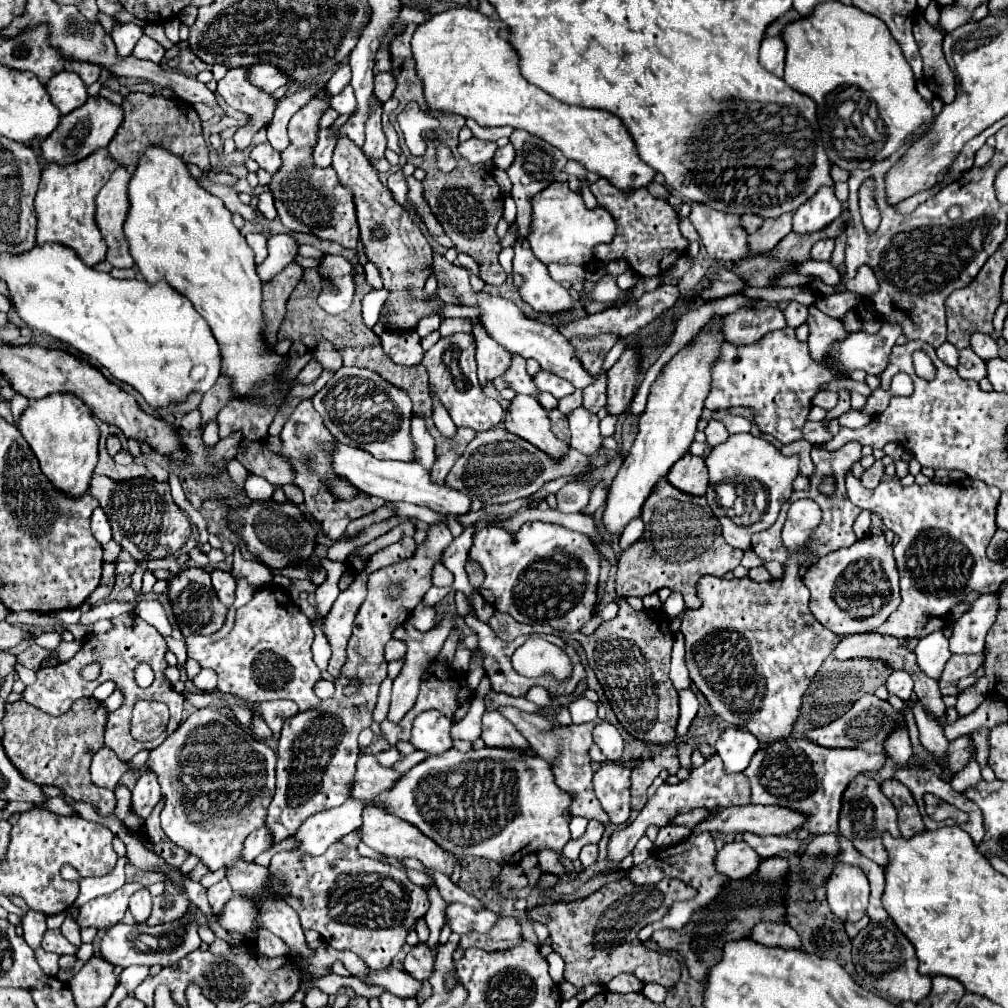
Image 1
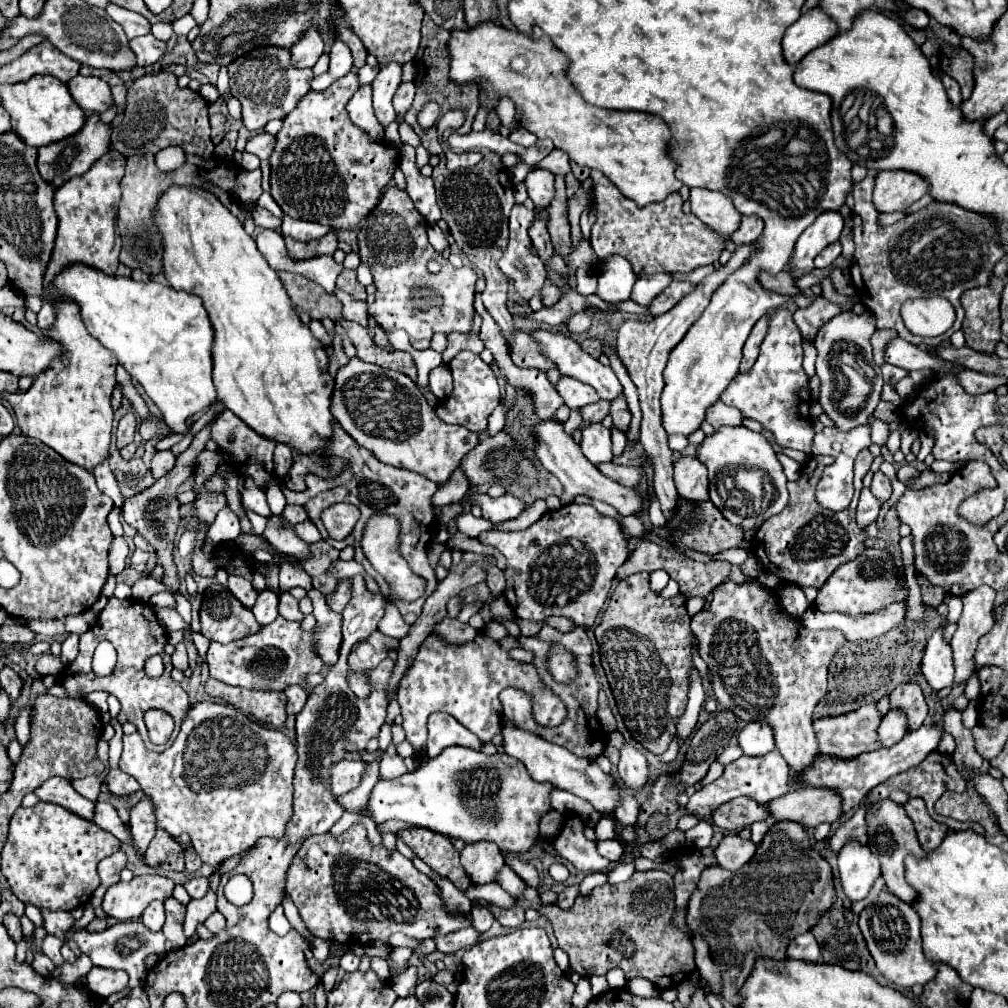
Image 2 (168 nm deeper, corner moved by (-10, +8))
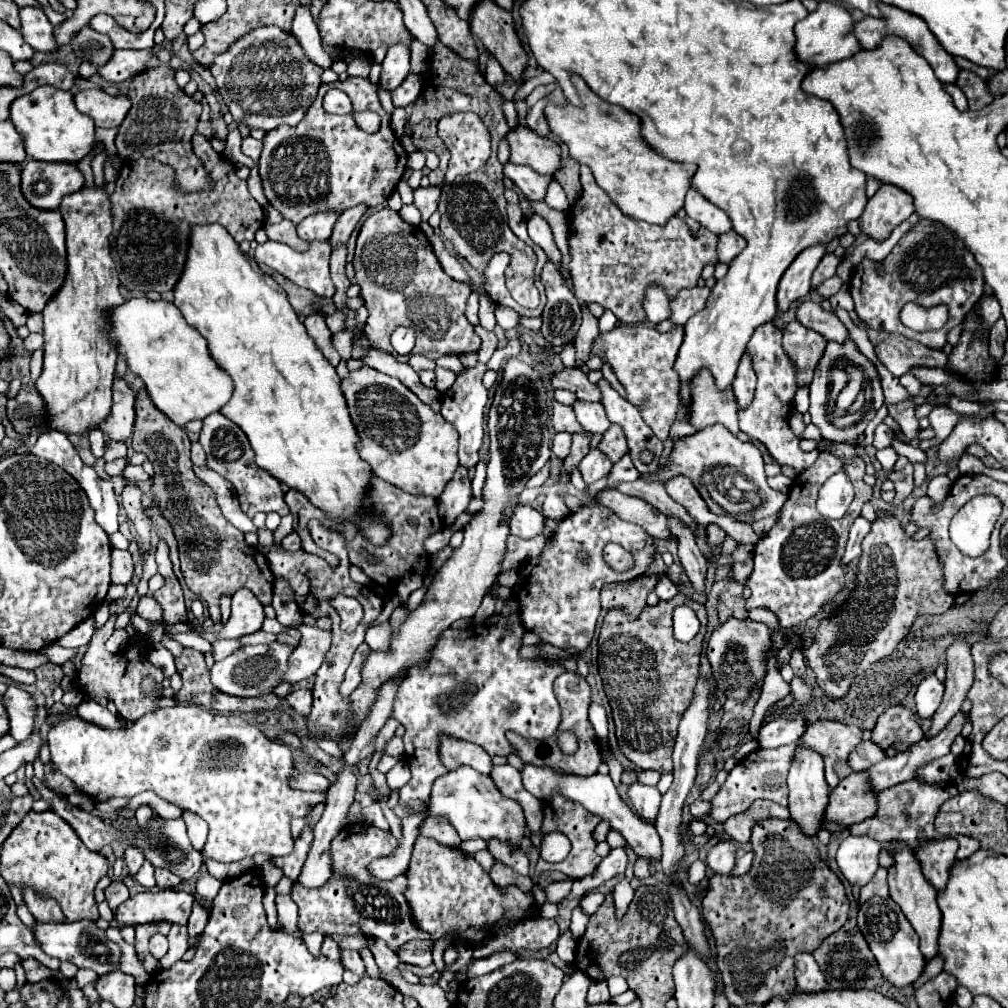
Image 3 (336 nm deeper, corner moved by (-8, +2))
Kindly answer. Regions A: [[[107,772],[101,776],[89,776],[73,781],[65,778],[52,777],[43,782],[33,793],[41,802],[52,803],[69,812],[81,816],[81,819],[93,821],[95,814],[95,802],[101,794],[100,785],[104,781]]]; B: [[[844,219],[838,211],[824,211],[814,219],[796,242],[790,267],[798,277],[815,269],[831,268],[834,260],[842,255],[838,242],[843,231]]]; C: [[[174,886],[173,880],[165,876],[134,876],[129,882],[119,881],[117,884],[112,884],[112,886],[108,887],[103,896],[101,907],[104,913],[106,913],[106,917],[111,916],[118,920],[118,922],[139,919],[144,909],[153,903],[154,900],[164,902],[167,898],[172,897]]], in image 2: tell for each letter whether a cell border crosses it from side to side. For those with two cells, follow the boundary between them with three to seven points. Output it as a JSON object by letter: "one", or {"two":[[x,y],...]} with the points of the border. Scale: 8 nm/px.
{"A":{"two":[[71,781],[71,785],[81,795],[94,803]]},"B":{"two":[[837,241],[830,243],[813,260],[815,268]]},"C":"one"}

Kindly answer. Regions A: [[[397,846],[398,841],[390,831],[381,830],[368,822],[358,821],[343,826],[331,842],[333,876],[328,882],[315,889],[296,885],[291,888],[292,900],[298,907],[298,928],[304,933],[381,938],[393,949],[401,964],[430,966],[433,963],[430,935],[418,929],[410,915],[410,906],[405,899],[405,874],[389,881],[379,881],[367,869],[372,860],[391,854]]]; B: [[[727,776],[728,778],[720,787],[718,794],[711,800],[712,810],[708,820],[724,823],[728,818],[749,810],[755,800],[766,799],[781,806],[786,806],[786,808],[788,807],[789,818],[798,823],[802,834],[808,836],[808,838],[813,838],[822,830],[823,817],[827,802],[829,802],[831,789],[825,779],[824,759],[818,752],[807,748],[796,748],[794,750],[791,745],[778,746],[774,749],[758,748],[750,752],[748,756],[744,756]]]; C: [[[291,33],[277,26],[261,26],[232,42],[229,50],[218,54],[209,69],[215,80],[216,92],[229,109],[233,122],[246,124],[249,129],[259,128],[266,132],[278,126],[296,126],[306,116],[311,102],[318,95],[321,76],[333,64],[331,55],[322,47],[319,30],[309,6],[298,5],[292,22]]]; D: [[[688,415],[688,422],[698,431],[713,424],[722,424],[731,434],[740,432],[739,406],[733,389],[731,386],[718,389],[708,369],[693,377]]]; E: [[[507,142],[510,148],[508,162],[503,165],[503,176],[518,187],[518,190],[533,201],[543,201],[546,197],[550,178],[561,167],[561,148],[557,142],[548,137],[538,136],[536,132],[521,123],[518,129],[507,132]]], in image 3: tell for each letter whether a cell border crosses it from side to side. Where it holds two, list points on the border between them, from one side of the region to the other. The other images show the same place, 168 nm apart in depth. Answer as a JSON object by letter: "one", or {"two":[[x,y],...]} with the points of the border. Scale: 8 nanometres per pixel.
{"A":{"two":[[428,939],[405,941],[393,949]]},"B":{"two":[[795,750],[790,761],[786,779],[788,806]]},"C":{"two":[[290,33],[295,37],[305,55],[324,69]]},"D":"one","E":{"two":[[509,160],[528,166],[537,173],[549,178]]}}

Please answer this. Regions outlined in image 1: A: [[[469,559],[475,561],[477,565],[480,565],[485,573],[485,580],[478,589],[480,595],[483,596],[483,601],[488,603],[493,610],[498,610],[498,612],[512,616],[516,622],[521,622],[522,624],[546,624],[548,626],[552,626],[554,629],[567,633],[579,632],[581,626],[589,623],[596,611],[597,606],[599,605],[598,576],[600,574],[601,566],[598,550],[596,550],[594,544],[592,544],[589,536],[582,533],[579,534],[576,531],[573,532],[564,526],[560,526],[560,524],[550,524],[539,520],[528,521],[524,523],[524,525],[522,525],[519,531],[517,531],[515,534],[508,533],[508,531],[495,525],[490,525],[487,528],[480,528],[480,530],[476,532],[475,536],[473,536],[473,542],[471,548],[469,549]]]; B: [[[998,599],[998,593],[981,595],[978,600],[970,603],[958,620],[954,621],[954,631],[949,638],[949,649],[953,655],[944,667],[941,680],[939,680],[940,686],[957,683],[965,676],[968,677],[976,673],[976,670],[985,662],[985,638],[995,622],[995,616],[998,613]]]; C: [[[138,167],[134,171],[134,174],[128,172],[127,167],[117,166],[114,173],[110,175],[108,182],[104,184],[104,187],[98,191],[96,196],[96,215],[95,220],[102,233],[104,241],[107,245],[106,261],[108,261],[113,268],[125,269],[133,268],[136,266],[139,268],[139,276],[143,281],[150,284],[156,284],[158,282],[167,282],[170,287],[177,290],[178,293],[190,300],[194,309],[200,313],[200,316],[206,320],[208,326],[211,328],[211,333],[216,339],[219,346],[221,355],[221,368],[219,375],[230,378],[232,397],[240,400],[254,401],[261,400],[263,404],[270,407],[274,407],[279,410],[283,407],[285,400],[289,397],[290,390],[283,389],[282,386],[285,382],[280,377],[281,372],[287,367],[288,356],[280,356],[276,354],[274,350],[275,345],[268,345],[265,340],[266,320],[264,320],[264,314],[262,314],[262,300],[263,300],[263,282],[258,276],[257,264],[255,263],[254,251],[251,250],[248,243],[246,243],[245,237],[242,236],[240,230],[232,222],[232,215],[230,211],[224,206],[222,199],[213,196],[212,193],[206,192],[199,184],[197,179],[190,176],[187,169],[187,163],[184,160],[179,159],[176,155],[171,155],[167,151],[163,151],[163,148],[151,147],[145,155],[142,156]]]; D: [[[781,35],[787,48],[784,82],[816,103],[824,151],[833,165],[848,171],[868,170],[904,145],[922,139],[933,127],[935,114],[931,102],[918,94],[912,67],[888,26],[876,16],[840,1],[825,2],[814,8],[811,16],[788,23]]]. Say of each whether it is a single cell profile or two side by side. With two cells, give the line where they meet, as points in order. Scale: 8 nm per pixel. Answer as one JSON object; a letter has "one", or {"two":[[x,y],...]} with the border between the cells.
{"A":"one","B":{"two":[[983,652],[968,653],[953,655]]},"C":{"two":[[131,174],[127,184],[130,205],[122,230],[129,254],[135,263]]},"D":"one"}

